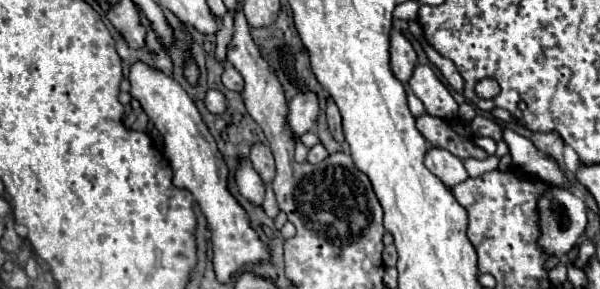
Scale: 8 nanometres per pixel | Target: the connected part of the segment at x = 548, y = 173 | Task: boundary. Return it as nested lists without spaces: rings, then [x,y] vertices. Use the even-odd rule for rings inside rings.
[[[505,128],[503,140],[509,146],[513,166],[525,174],[535,174],[547,182],[551,182],[557,188],[565,188],[565,174],[559,168],[557,160],[535,148],[535,144],[529,138],[523,138],[521,134]]]

